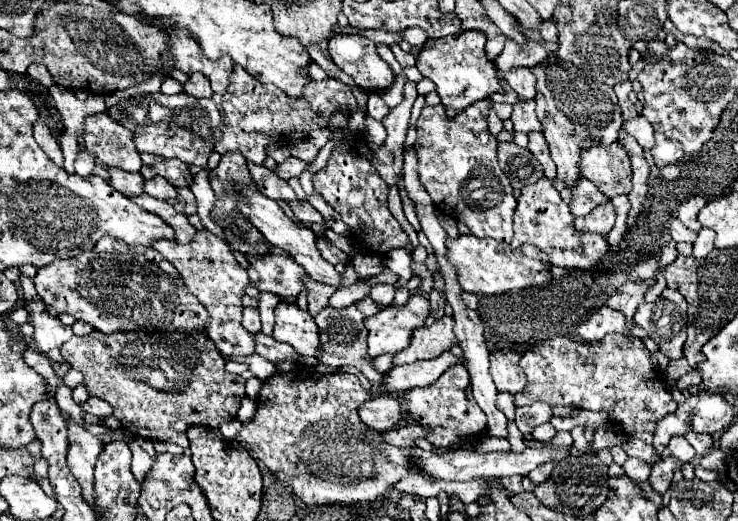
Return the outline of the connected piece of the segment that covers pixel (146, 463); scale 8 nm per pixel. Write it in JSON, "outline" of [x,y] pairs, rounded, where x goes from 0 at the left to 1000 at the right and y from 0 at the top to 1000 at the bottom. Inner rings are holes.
{"outline":[[[179,848],[179,852],[176,852],[176,864],[179,864],[179,871],[184,868],[184,871],[179,875],[179,910],[184,914],[184,921],[187,921],[187,917],[192,921],[195,910],[203,902],[206,883],[203,883],[203,875],[187,856],[187,848]]]}

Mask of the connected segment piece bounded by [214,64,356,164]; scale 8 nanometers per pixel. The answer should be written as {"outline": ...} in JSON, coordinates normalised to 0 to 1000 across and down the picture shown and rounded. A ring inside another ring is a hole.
{"outline":[[[320,123],[314,138],[314,157],[304,180],[301,211],[306,219],[306,238],[298,242],[301,269],[293,273],[290,288],[298,299],[309,296],[312,288],[325,288],[325,296],[336,311],[358,315],[358,284],[366,273],[393,273],[417,265],[423,250],[442,242],[455,211],[472,211],[472,219],[480,219],[482,188],[469,161],[450,150],[417,161],[412,188],[393,188],[369,161],[352,161],[328,127]]]}

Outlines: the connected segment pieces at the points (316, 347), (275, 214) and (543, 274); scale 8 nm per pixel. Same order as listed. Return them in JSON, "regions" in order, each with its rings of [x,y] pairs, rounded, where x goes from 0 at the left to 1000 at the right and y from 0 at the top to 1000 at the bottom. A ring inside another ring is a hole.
{"regions":[[[[379,580],[374,587],[374,626],[371,649],[377,656],[393,660],[409,683],[434,679],[434,633],[417,595],[409,595],[404,583]]],[[[341,361],[341,365],[331,365],[331,380],[333,380],[333,388],[322,388],[322,399],[339,418],[339,426],[358,449],[358,457],[360,457],[363,464],[369,464],[371,472],[379,472],[379,476],[385,476],[388,484],[393,484],[393,491],[417,522],[420,534],[425,534],[425,537],[431,537],[431,541],[439,541],[439,545],[447,545],[447,549],[455,549],[455,545],[463,541],[463,526],[458,526],[450,507],[444,507],[442,499],[434,495],[434,484],[431,484],[431,476],[428,476],[428,449],[425,449],[420,438],[398,430],[398,426],[382,407],[382,399],[377,395],[374,384],[360,380],[358,372],[352,372],[352,369],[344,365],[344,361]]],[[[621,453],[618,461],[607,461],[604,472],[607,472],[607,499],[618,514],[618,530],[629,560],[683,564],[688,557],[737,549],[748,537],[745,511],[737,507],[737,488],[732,488],[721,468],[710,468],[705,472],[705,480],[694,480],[691,468],[678,472],[667,457],[650,461],[645,453]],[[650,514],[661,514],[661,526]]]]}

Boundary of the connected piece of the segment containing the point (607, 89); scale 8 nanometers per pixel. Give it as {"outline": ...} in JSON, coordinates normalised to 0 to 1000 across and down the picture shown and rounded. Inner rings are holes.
{"outline":[[[743,119],[721,131],[729,157],[726,157],[726,219],[737,242],[737,265],[745,276],[748,307],[756,319],[753,345],[764,349],[767,357],[778,357],[786,345],[786,288],[797,280],[808,280],[816,265],[829,276],[837,265],[837,250],[843,242],[837,188],[829,165],[816,161],[805,150],[794,150],[786,131],[762,119]]]}

